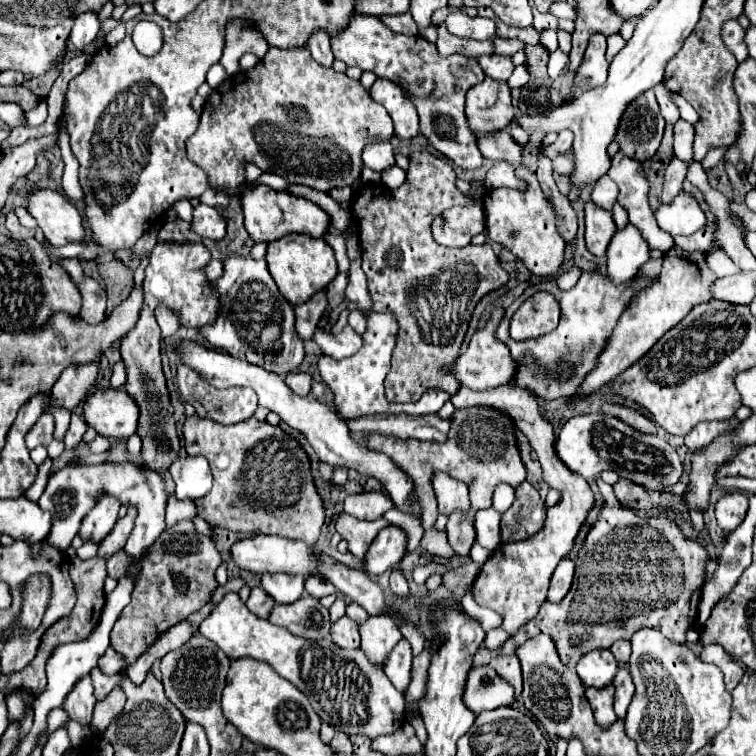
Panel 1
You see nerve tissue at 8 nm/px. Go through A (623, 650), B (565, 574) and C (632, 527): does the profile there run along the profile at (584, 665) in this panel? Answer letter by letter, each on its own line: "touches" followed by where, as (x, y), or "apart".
A: touches (613, 656)
B: apart
C: touches (588, 652)

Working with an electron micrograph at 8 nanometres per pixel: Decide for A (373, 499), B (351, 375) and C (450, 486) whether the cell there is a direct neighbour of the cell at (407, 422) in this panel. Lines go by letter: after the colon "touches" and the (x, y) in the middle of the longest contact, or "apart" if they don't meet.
A: apart
B: touches (391, 414)
C: apart

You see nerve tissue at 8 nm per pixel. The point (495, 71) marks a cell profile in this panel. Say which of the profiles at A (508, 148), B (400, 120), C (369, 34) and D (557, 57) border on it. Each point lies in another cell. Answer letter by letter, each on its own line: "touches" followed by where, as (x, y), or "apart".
A: apart
B: apart
C: touches (479, 66)
D: apart

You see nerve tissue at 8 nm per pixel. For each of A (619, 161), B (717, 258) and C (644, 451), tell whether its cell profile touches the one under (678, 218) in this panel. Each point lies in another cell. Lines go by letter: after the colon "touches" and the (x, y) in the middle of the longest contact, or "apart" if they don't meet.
A: touches (660, 227)
B: apart
C: apart

